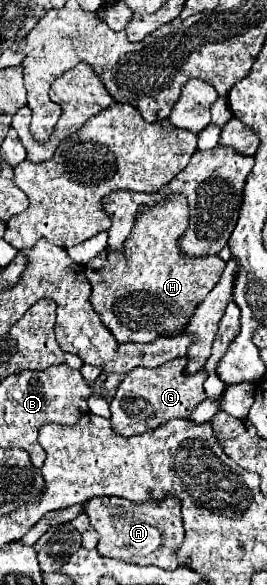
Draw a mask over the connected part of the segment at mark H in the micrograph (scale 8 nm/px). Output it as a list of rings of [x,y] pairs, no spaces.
[[[171,196],[167,202],[149,208],[139,210],[141,216],[137,218],[135,230],[125,242],[125,256],[115,254],[113,250],[103,250],[93,262],[85,266],[87,270],[87,280],[93,286],[91,294],[91,304],[95,306],[95,312],[103,318],[103,324],[107,324],[109,330],[113,330],[117,342],[153,342],[159,336],[181,332],[189,320],[191,314],[195,314],[197,306],[203,302],[205,294],[213,290],[217,284],[221,272],[225,270],[225,260],[217,256],[207,256],[207,258],[185,258],[179,254],[175,240],[187,230],[189,222],[189,206],[183,196]]]

